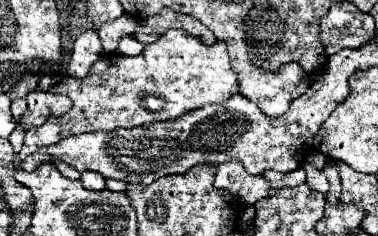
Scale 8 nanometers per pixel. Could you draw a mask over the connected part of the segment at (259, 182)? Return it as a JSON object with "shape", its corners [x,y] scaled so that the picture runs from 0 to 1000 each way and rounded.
{"shape":[[[630,674],[577,691],[566,708],[571,708],[571,733],[566,733],[566,792],[571,801],[603,809],[608,826],[640,843],[651,869],[656,860],[672,869],[688,843],[709,835],[714,775],[698,750],[661,742]]]}

